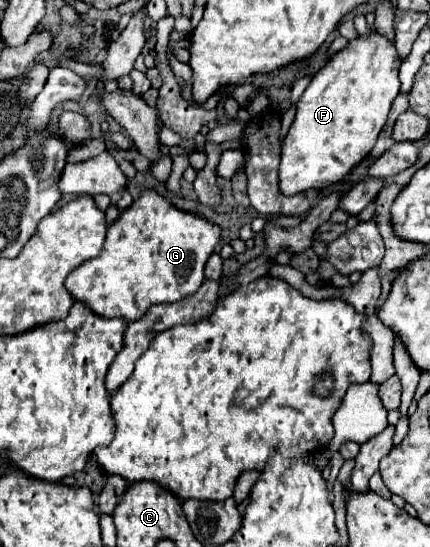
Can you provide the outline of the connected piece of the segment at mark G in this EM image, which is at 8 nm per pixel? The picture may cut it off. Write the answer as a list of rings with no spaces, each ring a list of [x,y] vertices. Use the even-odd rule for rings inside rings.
[[[143,191],[141,197],[129,209],[125,209],[113,225],[109,225],[107,239],[99,257],[85,261],[83,265],[79,265],[79,269],[69,273],[67,291],[71,293],[73,301],[83,303],[99,317],[121,317],[127,323],[133,323],[141,319],[151,305],[175,303],[195,293],[205,281],[203,267],[213,253],[219,237],[221,229],[217,225],[193,213],[177,211],[155,191]]]

